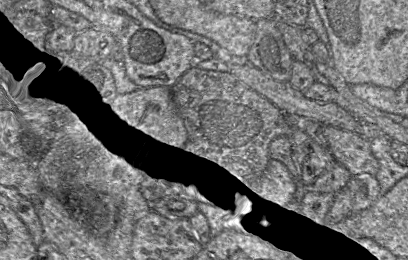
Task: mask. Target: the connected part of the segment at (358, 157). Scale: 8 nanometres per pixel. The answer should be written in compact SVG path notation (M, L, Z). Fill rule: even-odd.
M323 126L322 133L334 160L343 165L351 176L360 174L375 176L379 164L372 154L368 139L334 126Z

